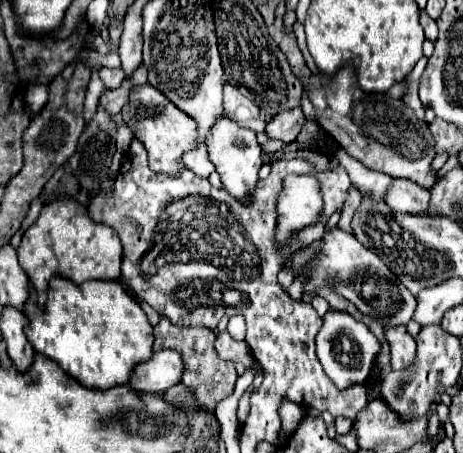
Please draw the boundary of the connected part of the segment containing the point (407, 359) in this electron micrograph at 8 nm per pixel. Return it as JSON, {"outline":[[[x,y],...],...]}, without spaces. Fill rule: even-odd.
{"outline":[[[403,325],[399,327],[385,327],[385,339],[391,349],[391,369],[399,371],[411,365],[415,359],[415,339],[407,333]]]}

